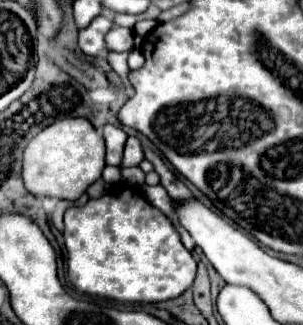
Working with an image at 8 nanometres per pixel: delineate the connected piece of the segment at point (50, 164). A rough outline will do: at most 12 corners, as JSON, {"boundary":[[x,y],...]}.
{"boundary":[[65,117],[23,155],[35,197],[77,201],[105,167],[87,119]]}

